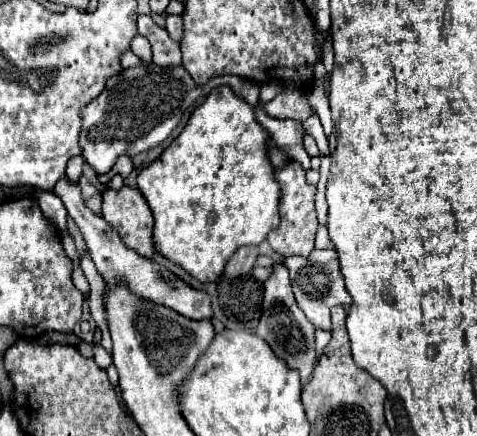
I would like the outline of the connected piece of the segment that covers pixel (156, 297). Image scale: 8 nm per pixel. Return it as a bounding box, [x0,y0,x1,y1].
[54,177,212,319]

